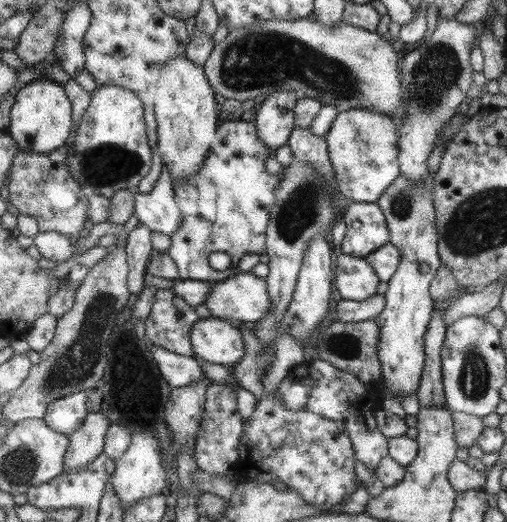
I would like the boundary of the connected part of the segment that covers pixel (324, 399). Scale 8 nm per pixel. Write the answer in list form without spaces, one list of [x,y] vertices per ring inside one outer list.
[[[310,355],[310,360],[295,366],[287,374],[277,390],[288,411],[300,413],[306,410],[345,424],[347,432],[352,436],[357,460],[369,470],[377,470],[382,460],[389,456],[389,438],[379,430],[376,418],[382,405],[377,387],[371,385],[368,388],[351,372],[340,370],[329,362]]]

